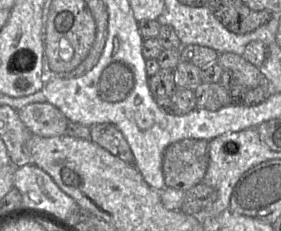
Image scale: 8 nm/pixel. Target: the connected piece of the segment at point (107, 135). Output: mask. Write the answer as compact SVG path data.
M102 123L91 126L90 140L122 161L134 164L133 152L122 132L115 125Z

